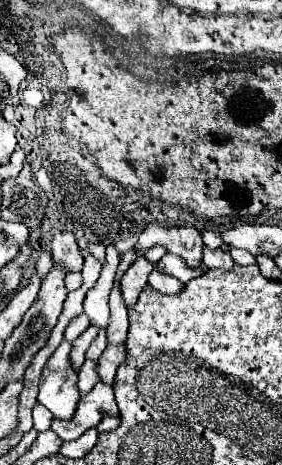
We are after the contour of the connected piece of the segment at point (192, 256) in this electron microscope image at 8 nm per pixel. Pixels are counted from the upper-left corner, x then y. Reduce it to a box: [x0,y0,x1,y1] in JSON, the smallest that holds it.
[134,225,202,269]

